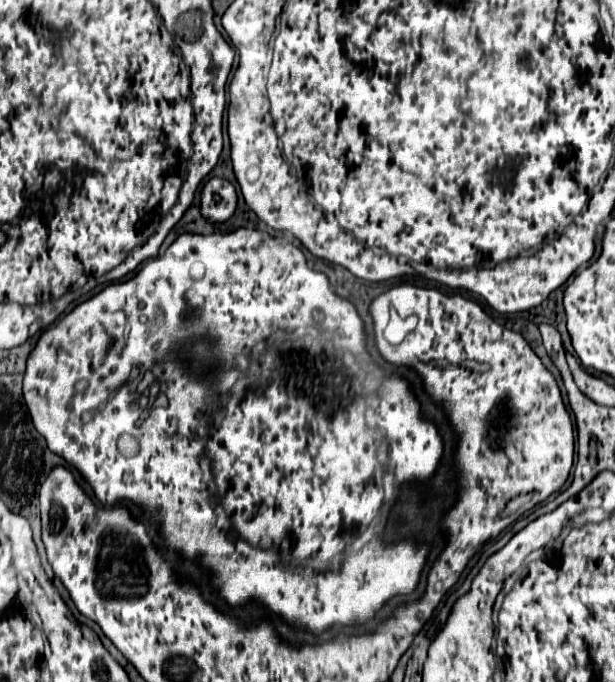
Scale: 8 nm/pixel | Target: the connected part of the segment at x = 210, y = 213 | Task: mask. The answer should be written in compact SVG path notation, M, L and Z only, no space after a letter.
M212 177L202 189L202 215L210 221L226 221L236 211L236 189L230 181Z

